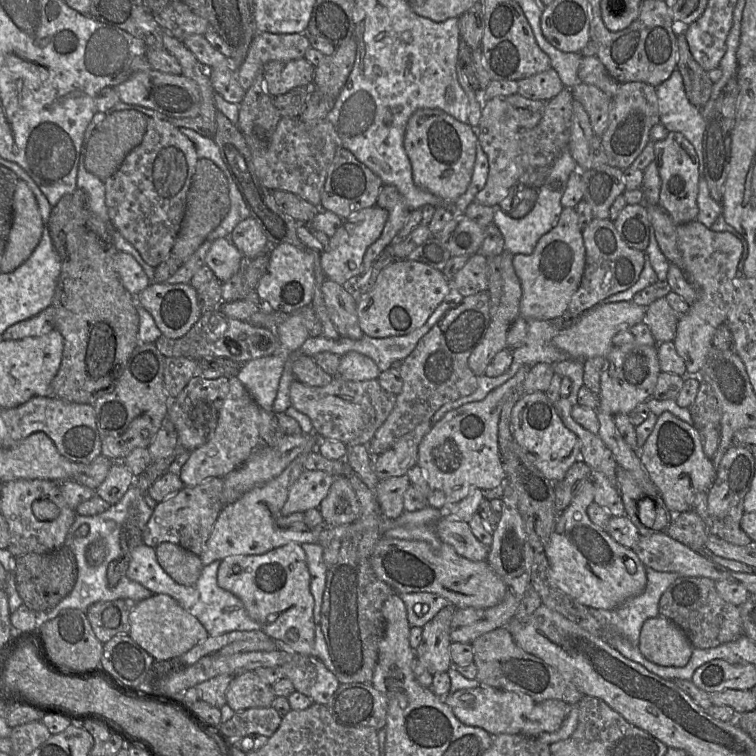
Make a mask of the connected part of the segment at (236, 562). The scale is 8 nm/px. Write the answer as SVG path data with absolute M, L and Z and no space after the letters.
M291 542L260 555L235 555L220 562L217 583L222 589L237 596L250 618L261 625L261 630L281 649L316 657L314 598L310 590L310 573L307 557L301 544Z

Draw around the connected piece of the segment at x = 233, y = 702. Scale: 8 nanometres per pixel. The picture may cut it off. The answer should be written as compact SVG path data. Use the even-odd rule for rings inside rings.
M247 671L233 677L226 691L227 705L235 712L270 707L275 698L272 686L261 679L255 671Z

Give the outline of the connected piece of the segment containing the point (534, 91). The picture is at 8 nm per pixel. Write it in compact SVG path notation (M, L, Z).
M553 68L518 80L517 82L517 94L531 100L540 100L545 103L565 88L558 73Z

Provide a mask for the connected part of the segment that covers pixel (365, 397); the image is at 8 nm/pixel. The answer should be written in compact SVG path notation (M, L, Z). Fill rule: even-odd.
M334 377L326 386L308 386L295 379L290 385L291 405L309 417L314 432L322 439L338 440L346 446L368 445L396 404L396 395L384 390L377 380L351 381Z

